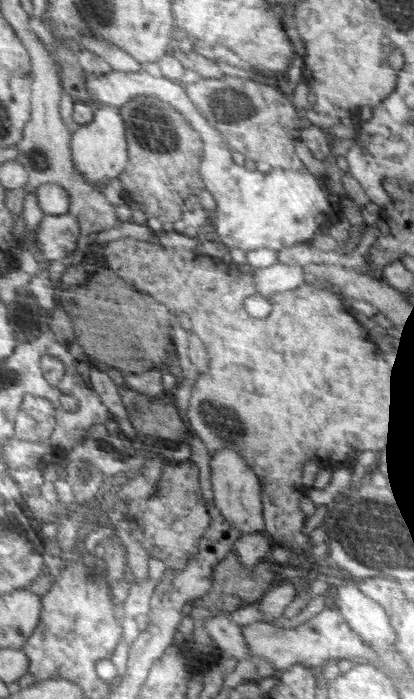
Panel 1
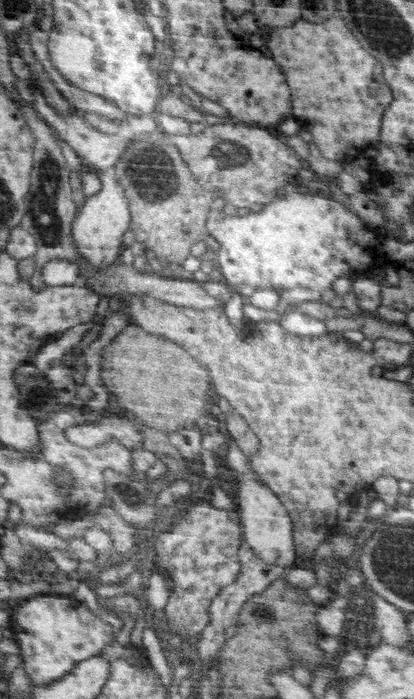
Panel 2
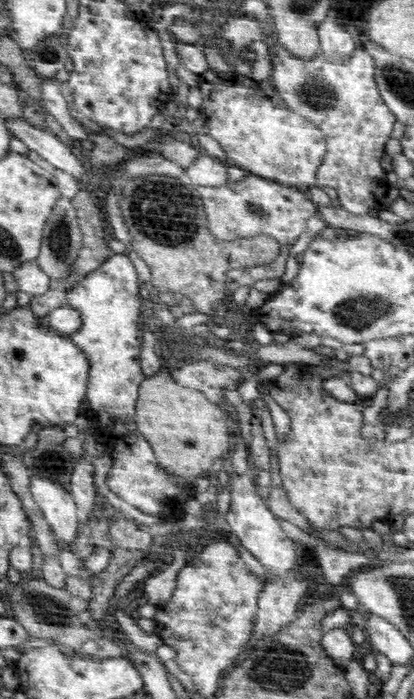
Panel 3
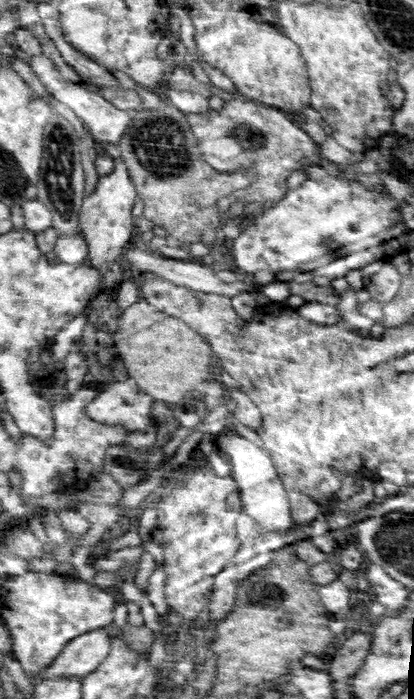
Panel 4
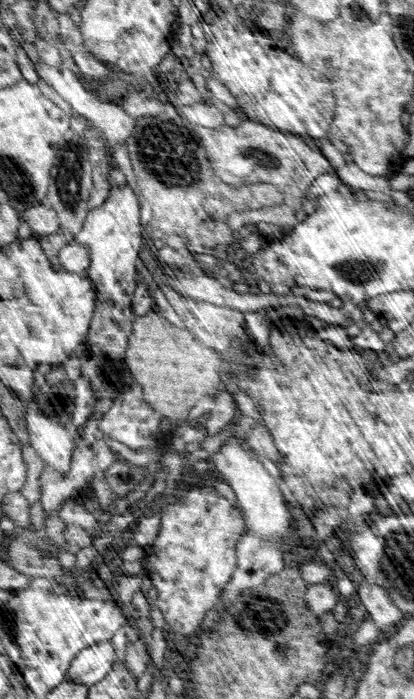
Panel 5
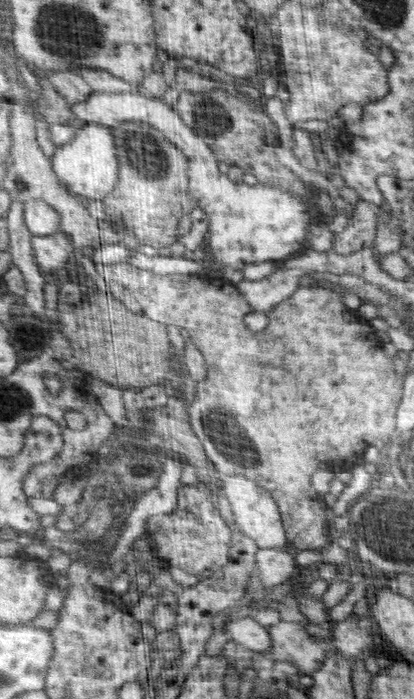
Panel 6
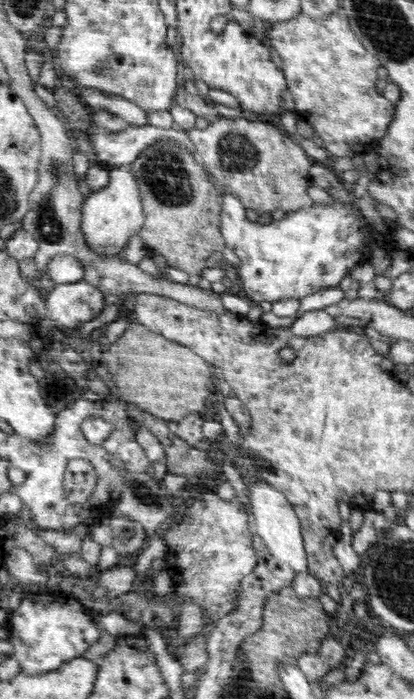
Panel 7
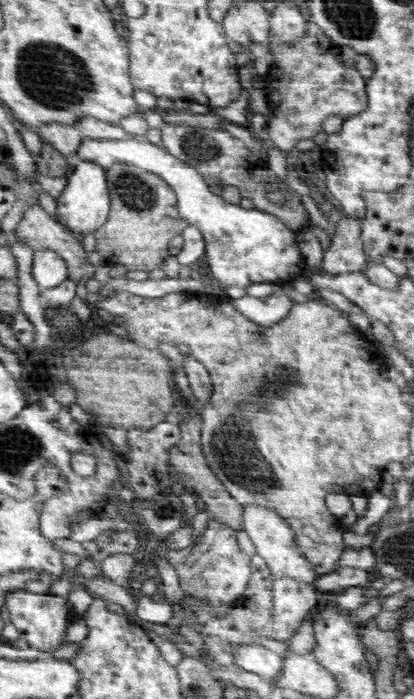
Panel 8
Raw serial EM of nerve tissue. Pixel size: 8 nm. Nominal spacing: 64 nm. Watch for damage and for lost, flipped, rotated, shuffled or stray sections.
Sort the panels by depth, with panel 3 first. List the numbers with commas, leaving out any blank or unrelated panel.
3, 5, 4, 2, 7, 1, 6, 8

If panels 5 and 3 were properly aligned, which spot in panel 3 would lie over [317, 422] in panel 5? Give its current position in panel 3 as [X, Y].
[325, 475]

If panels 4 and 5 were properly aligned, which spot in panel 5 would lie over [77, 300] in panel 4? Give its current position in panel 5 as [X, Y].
[85, 311]

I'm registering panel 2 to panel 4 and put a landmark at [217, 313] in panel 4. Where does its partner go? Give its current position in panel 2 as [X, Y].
[213, 332]

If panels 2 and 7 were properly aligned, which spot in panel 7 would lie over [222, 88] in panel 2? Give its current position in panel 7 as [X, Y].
[225, 76]

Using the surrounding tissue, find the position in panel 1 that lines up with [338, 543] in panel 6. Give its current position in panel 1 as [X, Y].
[317, 542]

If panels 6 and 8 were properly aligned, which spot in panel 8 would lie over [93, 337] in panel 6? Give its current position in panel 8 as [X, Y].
[99, 376]

